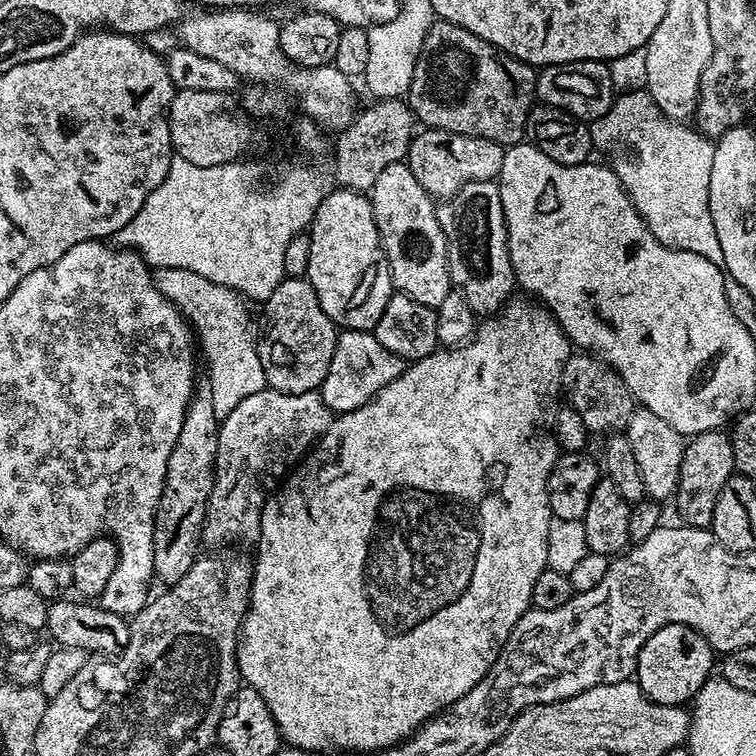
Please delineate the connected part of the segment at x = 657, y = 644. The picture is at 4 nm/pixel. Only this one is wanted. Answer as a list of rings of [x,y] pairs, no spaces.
[[[667,624],[642,646],[636,659],[634,679],[644,695],[649,696],[655,704],[684,706],[713,675],[712,656],[714,650],[702,634],[685,624]]]

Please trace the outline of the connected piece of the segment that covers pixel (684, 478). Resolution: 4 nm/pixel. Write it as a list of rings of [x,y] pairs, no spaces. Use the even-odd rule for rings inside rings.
[[[727,431],[699,432],[685,443],[674,503],[687,527],[708,528],[711,525],[714,506],[718,506],[718,494],[722,494],[726,482],[735,472],[732,438]]]

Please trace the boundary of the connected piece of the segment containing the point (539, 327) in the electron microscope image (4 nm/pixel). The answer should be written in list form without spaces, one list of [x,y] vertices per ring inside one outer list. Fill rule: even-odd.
[[[513,298],[499,312],[481,319],[478,327],[475,329],[475,335],[472,336],[469,343],[465,343],[460,347],[441,347],[439,350],[431,352],[426,358],[411,361],[405,367],[400,377],[394,382],[387,384],[382,390],[378,390],[378,394],[370,402],[358,406],[358,410],[354,410],[353,412],[339,413],[333,419],[332,425],[326,430],[326,434],[322,434],[322,438],[316,441],[311,451],[289,471],[276,491],[268,497],[268,501],[264,504],[264,509],[260,515],[260,534],[258,537],[260,549],[256,552],[256,573],[251,573],[250,576],[252,590],[248,602],[248,613],[245,614],[240,625],[240,635],[236,642],[236,667],[239,679],[247,687],[253,688],[258,694],[262,694],[262,702],[266,702],[266,706],[278,726],[285,745],[293,748],[301,748],[309,754],[316,754],[316,752],[372,752],[372,754],[378,754],[383,748],[392,748],[396,744],[403,744],[423,724],[427,724],[429,720],[435,720],[444,709],[452,707],[454,702],[458,702],[466,694],[470,694],[470,690],[474,690],[474,686],[478,686],[478,682],[482,682],[482,678],[490,670],[490,666],[494,666],[494,662],[498,658],[502,646],[510,638],[510,634],[514,630],[518,618],[522,618],[522,614],[526,614],[529,608],[532,607],[534,581],[538,578],[538,574],[542,574],[542,570],[548,567],[548,559],[546,558],[548,524],[554,519],[548,505],[548,479],[550,478],[550,470],[556,465],[558,449],[556,446],[556,437],[553,436],[551,427],[557,407],[562,400],[562,389],[560,387],[562,370],[566,366],[568,357],[573,355],[574,348],[567,334],[560,329],[560,324],[555,316],[547,308],[533,302],[531,299],[523,299]],[[416,630],[424,630],[420,634],[420,638],[424,638],[424,642],[428,644],[428,668],[424,672],[420,672],[420,674],[418,674],[418,668],[414,670],[414,666],[418,666],[416,662],[418,662],[418,642],[420,642],[418,638],[414,638],[416,634],[412,634],[412,631]],[[404,636],[408,636],[408,640],[410,640],[410,664],[408,664],[410,666],[410,678],[406,678],[406,680],[410,680],[410,684],[408,682],[406,684],[400,682],[400,678],[398,680],[390,678],[392,666],[394,668],[400,666],[400,664],[396,664],[396,658],[394,658],[394,664],[392,664],[392,656],[396,656],[396,644],[394,646],[390,644],[390,646],[384,648],[388,652],[384,652],[384,660],[382,662],[376,662],[376,660],[368,662],[366,660],[366,644],[368,644],[368,640],[403,638]]]

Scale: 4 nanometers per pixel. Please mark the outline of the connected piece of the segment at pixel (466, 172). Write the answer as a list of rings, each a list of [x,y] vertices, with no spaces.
[[[423,129],[413,135],[406,163],[430,196],[445,200],[472,181],[496,180],[501,172],[505,151],[503,145],[492,139]]]

